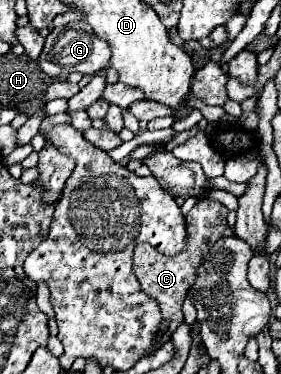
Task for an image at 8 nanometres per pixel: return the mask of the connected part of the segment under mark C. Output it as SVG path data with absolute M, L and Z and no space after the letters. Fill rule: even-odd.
M198 201L194 205L194 209L186 215L186 225L188 225L188 247L182 255L178 257L166 257L149 243L140 243L134 249L134 275L140 283L140 287L144 289L144 293L148 293L150 297L154 297L160 307L162 307L162 327L160 327L160 335L156 339L156 343L152 345L150 353L164 341L170 339L172 331L184 321L182 317L182 303L186 297L186 291L194 284L196 272L201 264L201 259L208 254L209 247L218 241L224 235L230 235L232 229L226 227L226 213L228 209L220 203L214 201ZM206 231L210 231L210 237L206 239Z

